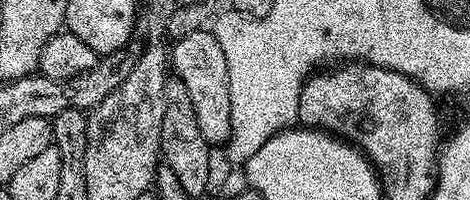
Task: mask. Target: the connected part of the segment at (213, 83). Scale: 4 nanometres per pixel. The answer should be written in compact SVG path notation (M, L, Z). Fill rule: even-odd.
M212 30L191 33L176 40L171 47L171 71L183 81L187 97L191 97L191 105L195 105L195 121L199 125L201 136L211 145L228 144L233 129L227 57L223 57L223 49L219 49L219 41L213 36Z

